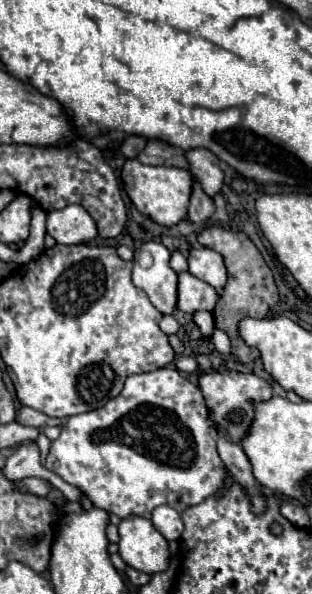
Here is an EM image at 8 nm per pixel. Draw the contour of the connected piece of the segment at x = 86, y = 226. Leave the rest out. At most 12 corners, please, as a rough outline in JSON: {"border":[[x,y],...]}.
{"border":[[80,205],[48,213],[48,235],[62,245],[92,241],[98,231]]}

